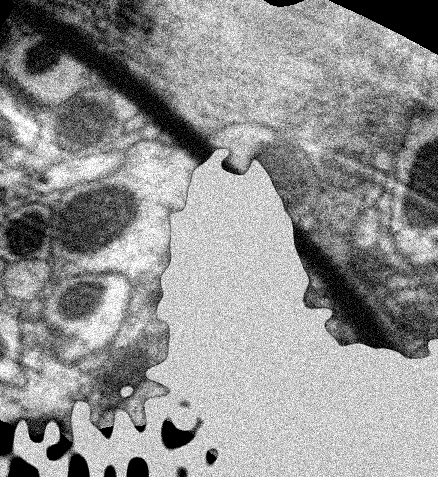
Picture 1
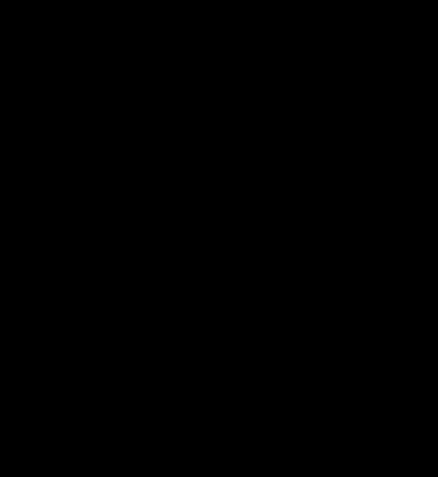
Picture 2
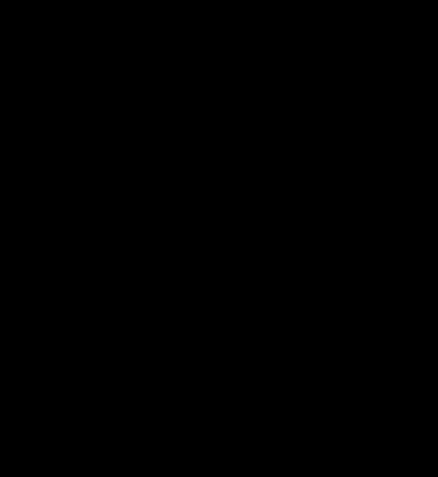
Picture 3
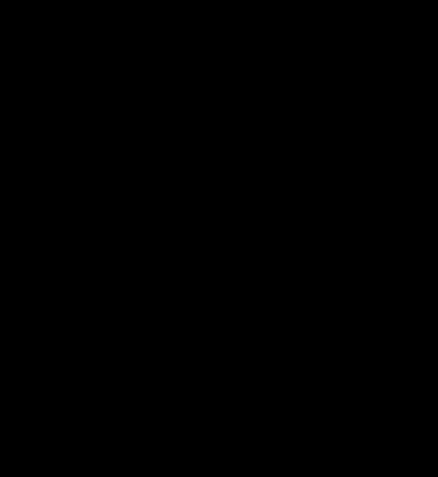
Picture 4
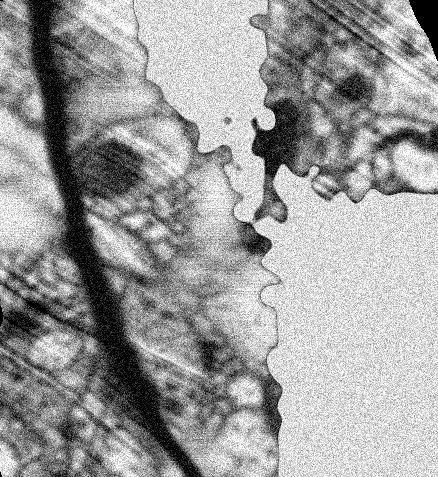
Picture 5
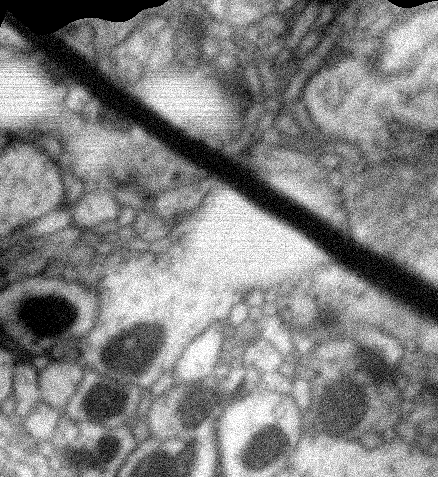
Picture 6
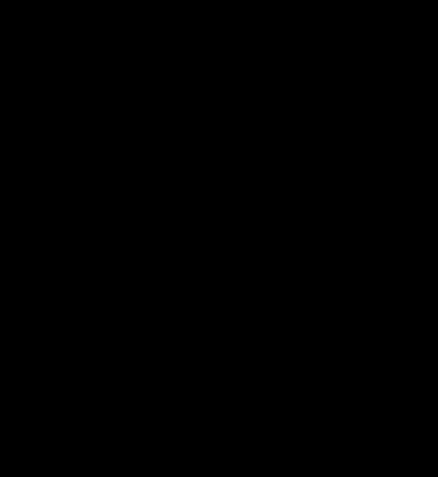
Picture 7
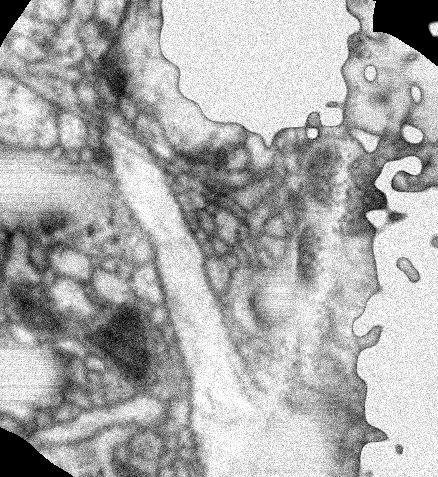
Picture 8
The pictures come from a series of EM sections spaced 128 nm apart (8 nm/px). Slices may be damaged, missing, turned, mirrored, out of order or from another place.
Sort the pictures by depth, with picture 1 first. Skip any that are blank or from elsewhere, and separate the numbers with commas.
1, 6, 5, 8

